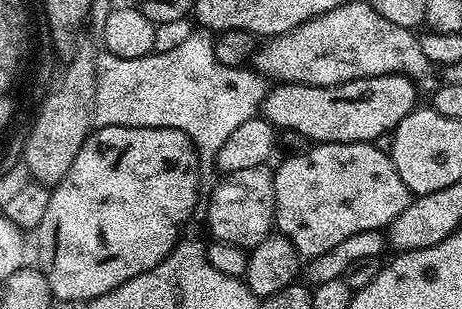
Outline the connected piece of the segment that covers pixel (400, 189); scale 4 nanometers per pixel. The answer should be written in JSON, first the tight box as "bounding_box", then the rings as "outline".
{"bounding_box":[273,142,414,260],"outline":[[[321,142],[309,145],[307,147],[309,150],[305,154],[296,154],[293,158],[286,159],[280,167],[275,167],[273,176],[274,200],[276,201],[274,226],[279,233],[288,237],[290,244],[294,244],[294,248],[299,252],[301,259],[311,260],[322,256],[326,252],[330,252],[330,248],[338,248],[338,244],[342,244],[342,240],[350,240],[350,236],[354,236],[358,232],[383,231],[399,214],[406,212],[406,208],[412,203],[414,195],[412,191],[406,188],[406,184],[402,184],[402,176],[398,176],[398,168],[394,168],[391,153],[387,149],[379,150],[378,147],[379,145],[370,142]]]}

